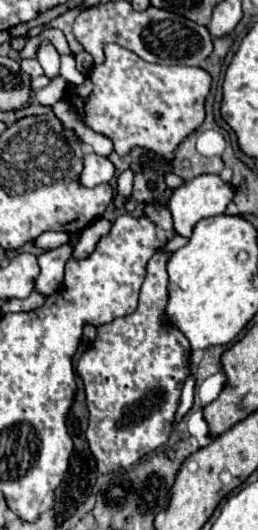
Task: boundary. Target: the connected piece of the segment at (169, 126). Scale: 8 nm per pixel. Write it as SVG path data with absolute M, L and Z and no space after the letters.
M106 45L106 63L95 64L92 73L86 77L86 83L80 87L72 87L72 93L66 97L66 101L72 105L72 109L80 115L80 119L88 127L112 139L116 153L126 155L130 149L140 147L152 151L158 157L168 157L176 151L176 147L184 137L188 137L202 125L206 115L204 101L210 93L210 87L212 87L212 77L208 71L200 67L156 65L140 59L138 55L134 55L124 47Z

